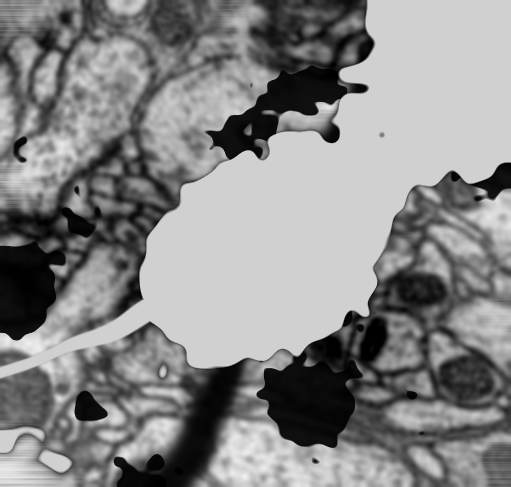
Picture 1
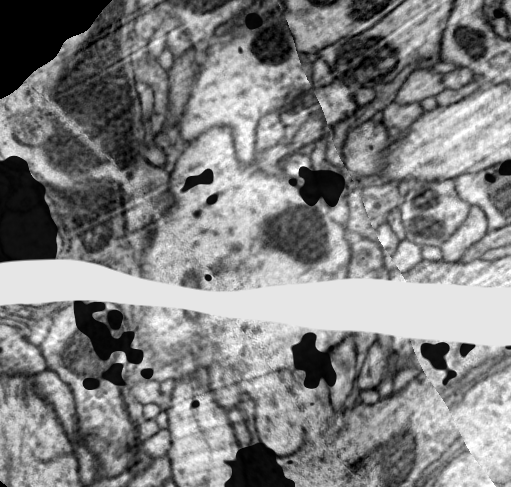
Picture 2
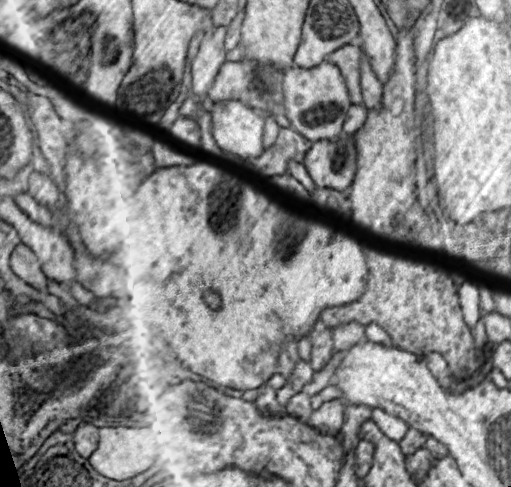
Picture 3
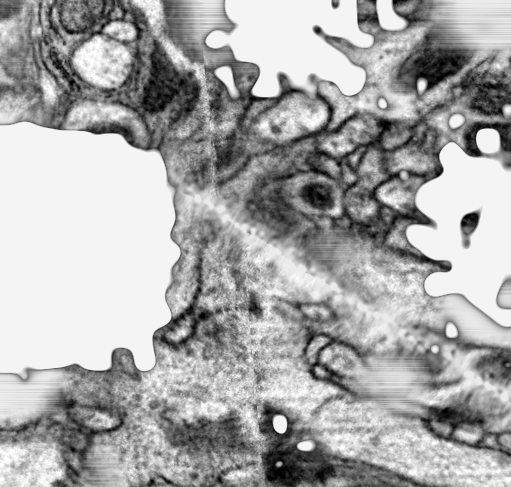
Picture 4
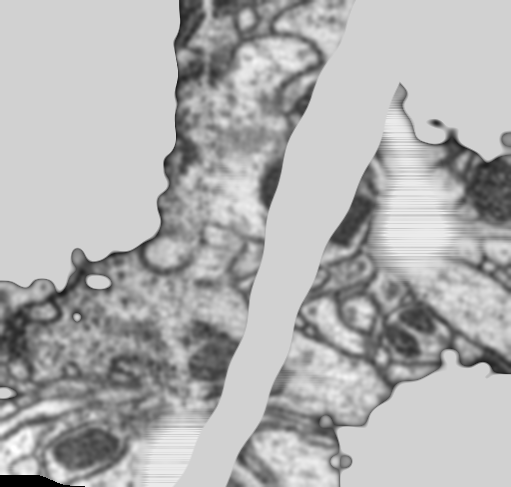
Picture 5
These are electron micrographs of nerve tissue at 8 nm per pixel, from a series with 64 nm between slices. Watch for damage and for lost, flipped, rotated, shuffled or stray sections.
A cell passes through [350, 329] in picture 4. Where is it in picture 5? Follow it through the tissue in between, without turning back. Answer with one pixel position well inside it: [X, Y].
[359, 311]

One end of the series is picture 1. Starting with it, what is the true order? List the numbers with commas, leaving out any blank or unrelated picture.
1, 3, 2, 5, 4

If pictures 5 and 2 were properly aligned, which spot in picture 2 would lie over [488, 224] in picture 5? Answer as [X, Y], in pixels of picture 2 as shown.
[390, 81]

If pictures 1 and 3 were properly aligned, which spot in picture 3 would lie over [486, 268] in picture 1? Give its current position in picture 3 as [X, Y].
[221, 33]

